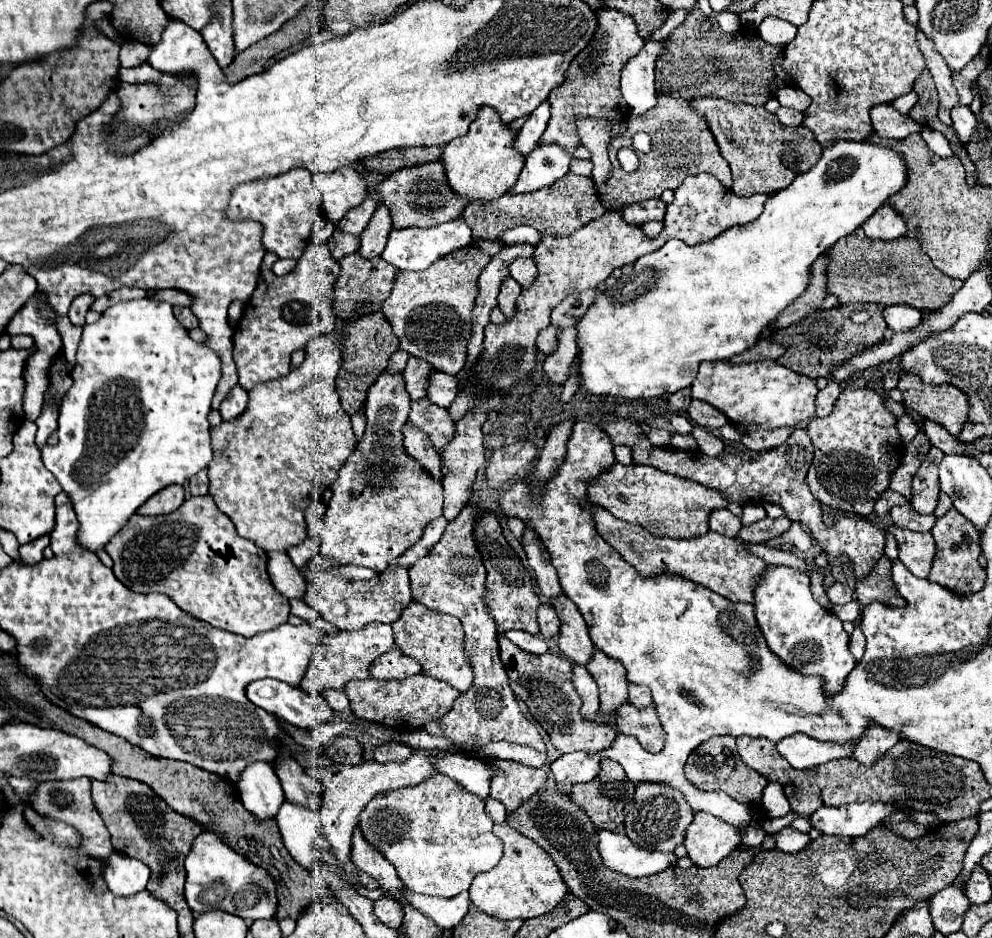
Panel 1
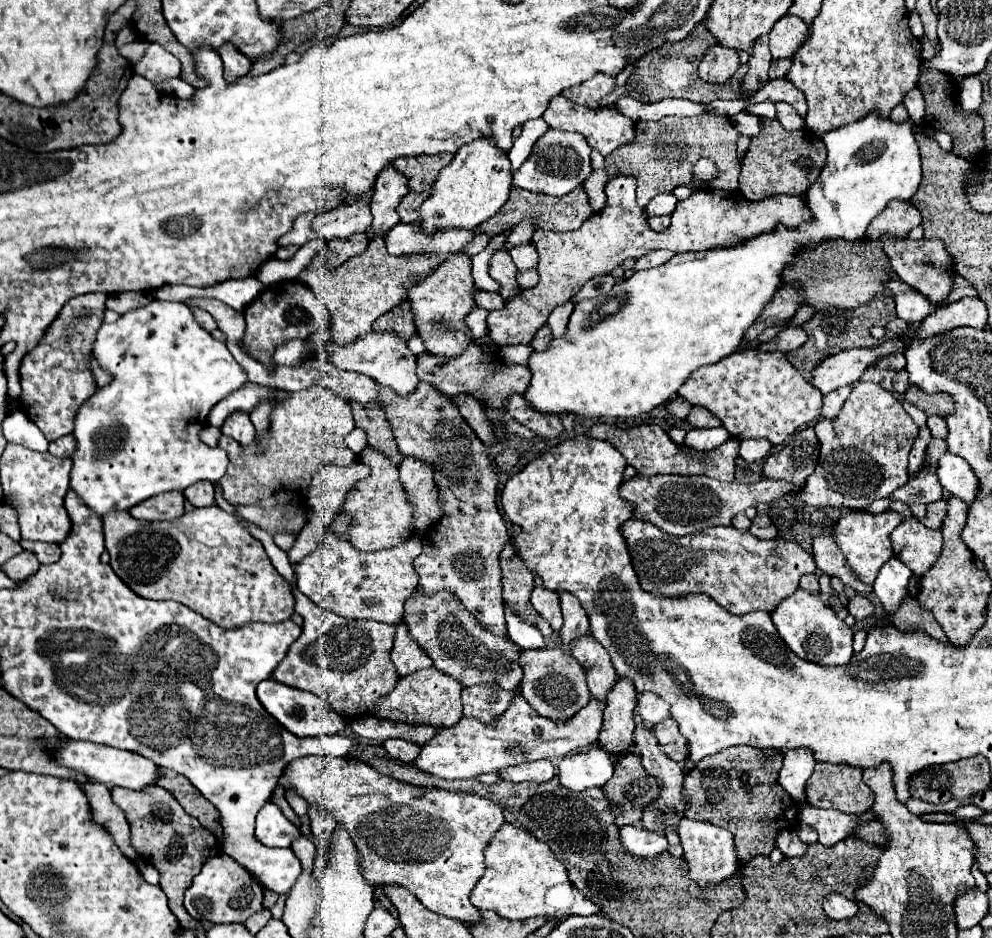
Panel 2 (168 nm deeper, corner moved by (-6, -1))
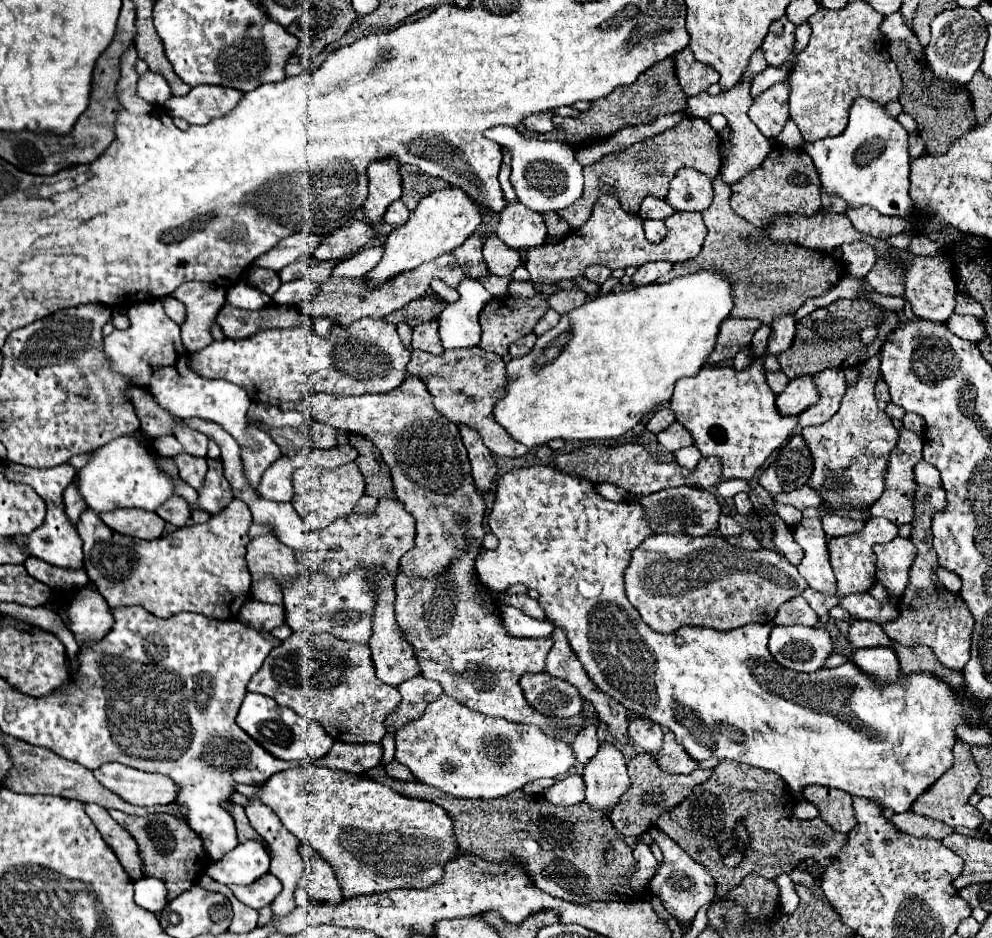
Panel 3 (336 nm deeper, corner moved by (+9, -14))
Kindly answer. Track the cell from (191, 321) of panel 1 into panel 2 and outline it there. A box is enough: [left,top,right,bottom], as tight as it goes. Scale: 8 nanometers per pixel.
[193,308,217,332]

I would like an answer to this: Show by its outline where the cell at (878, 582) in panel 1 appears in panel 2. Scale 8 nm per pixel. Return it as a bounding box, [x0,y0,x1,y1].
[893,598,951,644]

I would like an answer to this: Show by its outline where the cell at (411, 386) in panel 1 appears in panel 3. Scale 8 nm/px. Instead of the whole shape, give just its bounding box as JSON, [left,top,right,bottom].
[408,347,528,457]

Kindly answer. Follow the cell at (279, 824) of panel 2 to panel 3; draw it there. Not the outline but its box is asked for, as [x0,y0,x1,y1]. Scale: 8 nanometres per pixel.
[206,839,270,885]

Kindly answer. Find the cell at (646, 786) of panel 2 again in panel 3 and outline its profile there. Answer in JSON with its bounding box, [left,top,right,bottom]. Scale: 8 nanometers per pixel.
[608,753,712,839]

